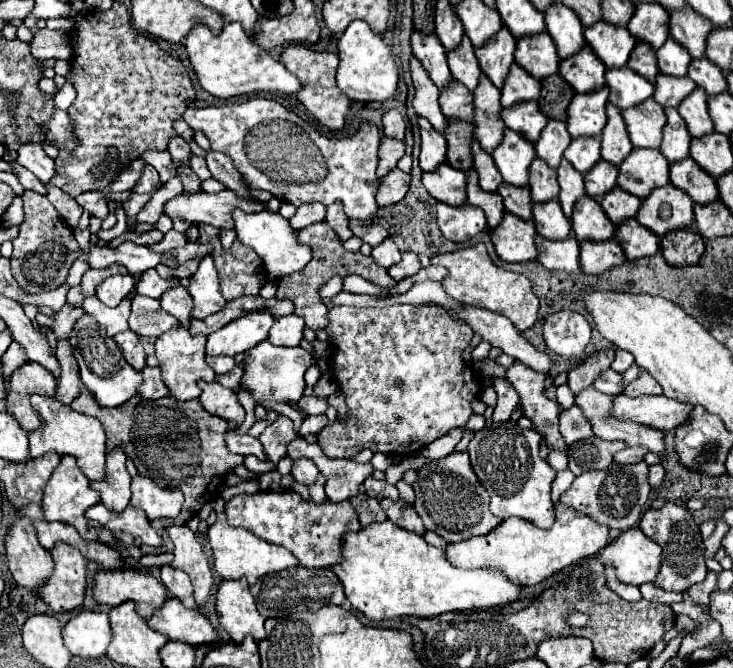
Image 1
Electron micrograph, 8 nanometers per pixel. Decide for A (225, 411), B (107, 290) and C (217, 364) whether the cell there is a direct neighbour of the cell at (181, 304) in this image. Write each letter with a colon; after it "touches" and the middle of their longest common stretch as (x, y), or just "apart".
A: apart
B: apart
C: apart

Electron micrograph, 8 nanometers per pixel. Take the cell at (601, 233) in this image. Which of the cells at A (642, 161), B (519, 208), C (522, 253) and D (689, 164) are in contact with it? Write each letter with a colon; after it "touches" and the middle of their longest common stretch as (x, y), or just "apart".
A: apart
B: apart
C: apart
D: apart

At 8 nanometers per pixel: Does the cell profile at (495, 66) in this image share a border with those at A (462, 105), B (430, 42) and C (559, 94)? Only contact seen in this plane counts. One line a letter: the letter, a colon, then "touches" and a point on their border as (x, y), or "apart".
A: apart
B: apart
C: apart

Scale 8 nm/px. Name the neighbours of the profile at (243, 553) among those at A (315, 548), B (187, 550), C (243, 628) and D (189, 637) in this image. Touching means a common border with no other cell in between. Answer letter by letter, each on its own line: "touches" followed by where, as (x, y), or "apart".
A: touches (262, 538)
B: touches (212, 568)
C: touches (236, 579)
D: apart

